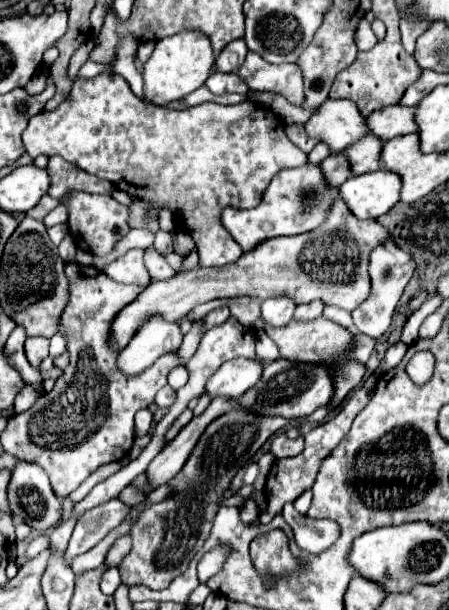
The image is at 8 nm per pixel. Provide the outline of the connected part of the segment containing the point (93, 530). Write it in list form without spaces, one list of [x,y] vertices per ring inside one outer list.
[[[104,502],[88,510],[88,514],[84,514],[76,524],[74,534],[70,538],[68,550],[64,554],[66,566],[72,564],[72,558],[94,548],[112,528],[120,526],[128,516],[128,512],[130,508],[124,502]]]

